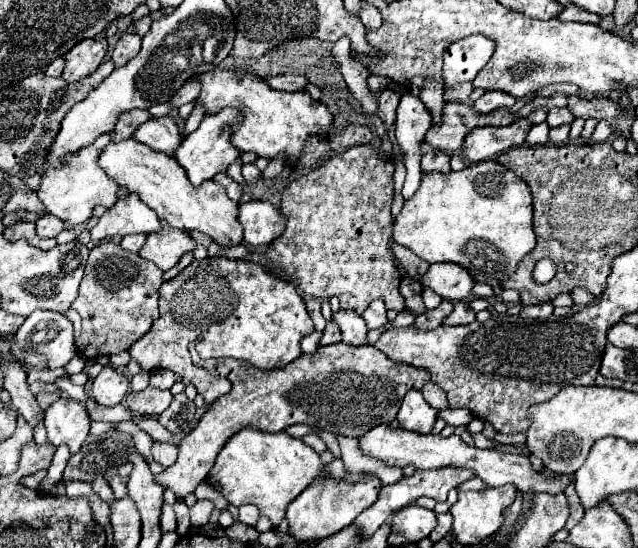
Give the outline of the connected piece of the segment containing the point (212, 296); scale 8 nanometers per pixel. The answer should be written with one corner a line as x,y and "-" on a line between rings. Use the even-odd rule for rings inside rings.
207,257
193,261
175,279
165,281
159,289
161,317
149,333
135,341
129,349
131,357
145,369
171,369
183,379
189,379
207,403
231,391
231,381
209,375
203,367
191,363
187,345
197,339
219,339
219,353
249,361
259,369
285,367
301,355
301,337
313,331
311,317
303,297
289,281
275,277
267,267
227,257

